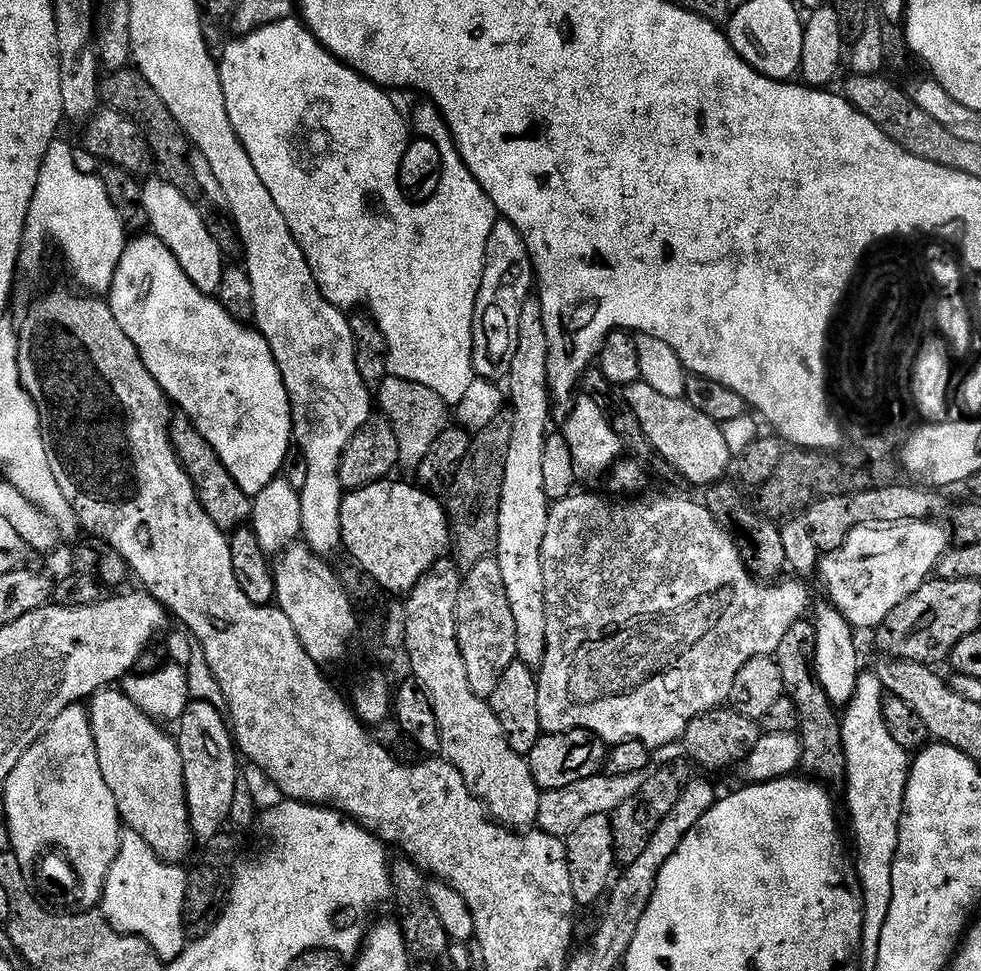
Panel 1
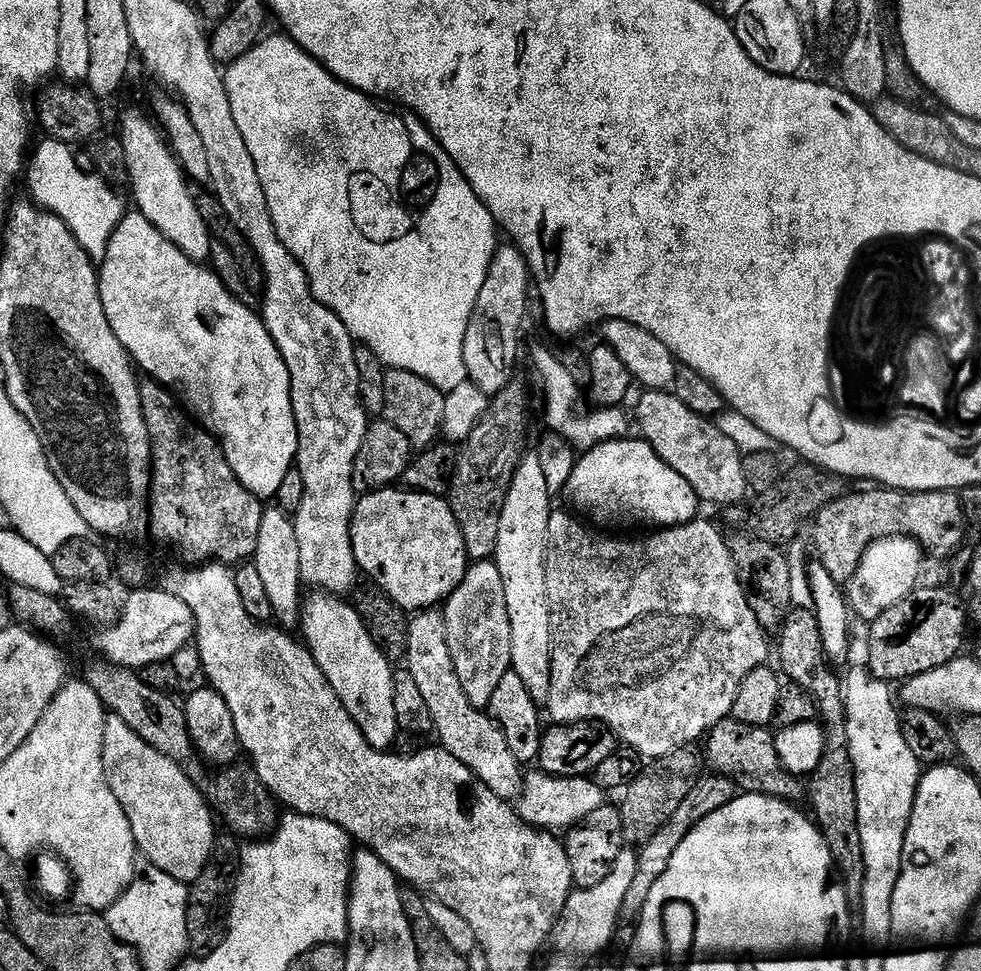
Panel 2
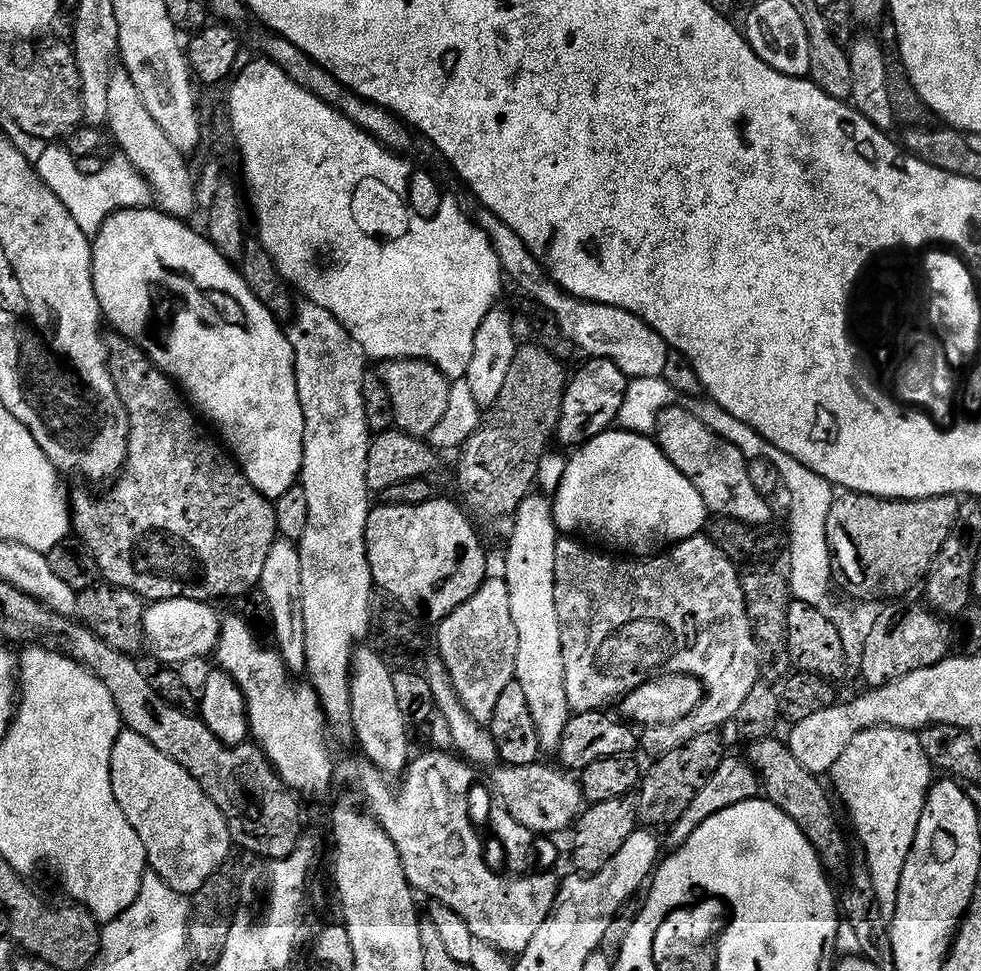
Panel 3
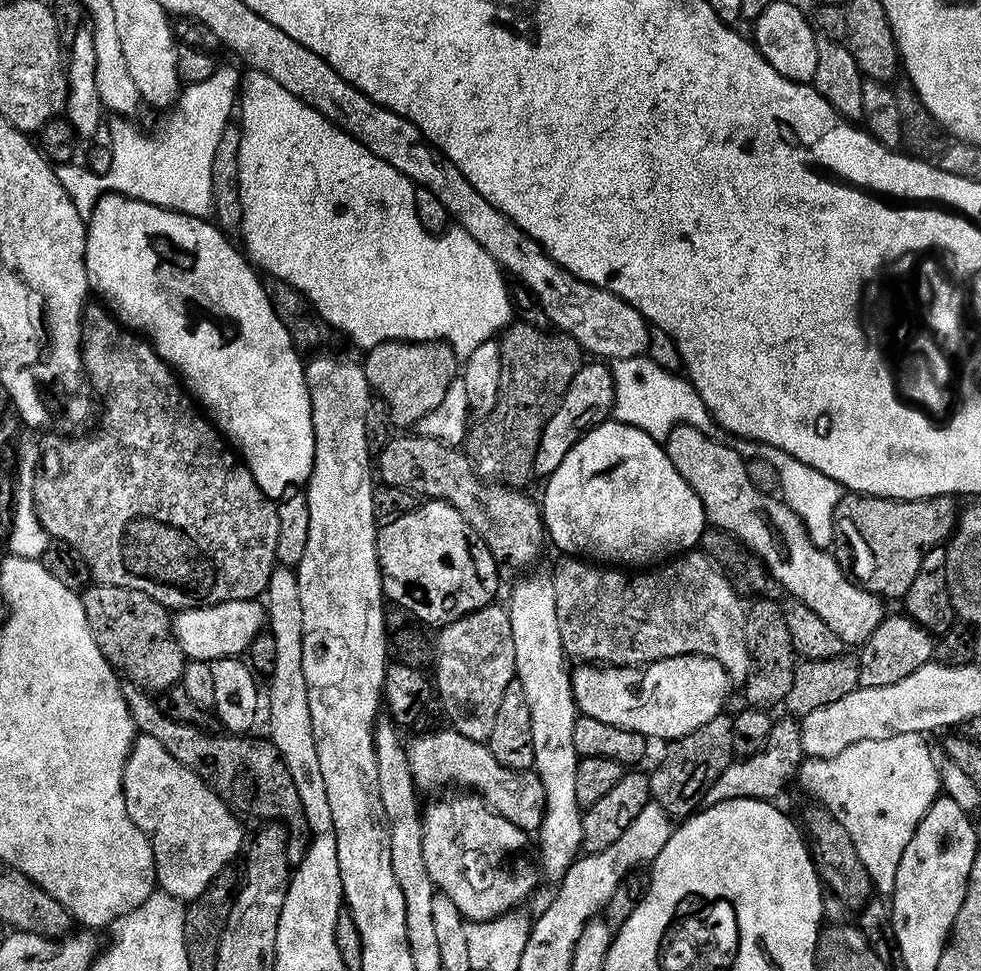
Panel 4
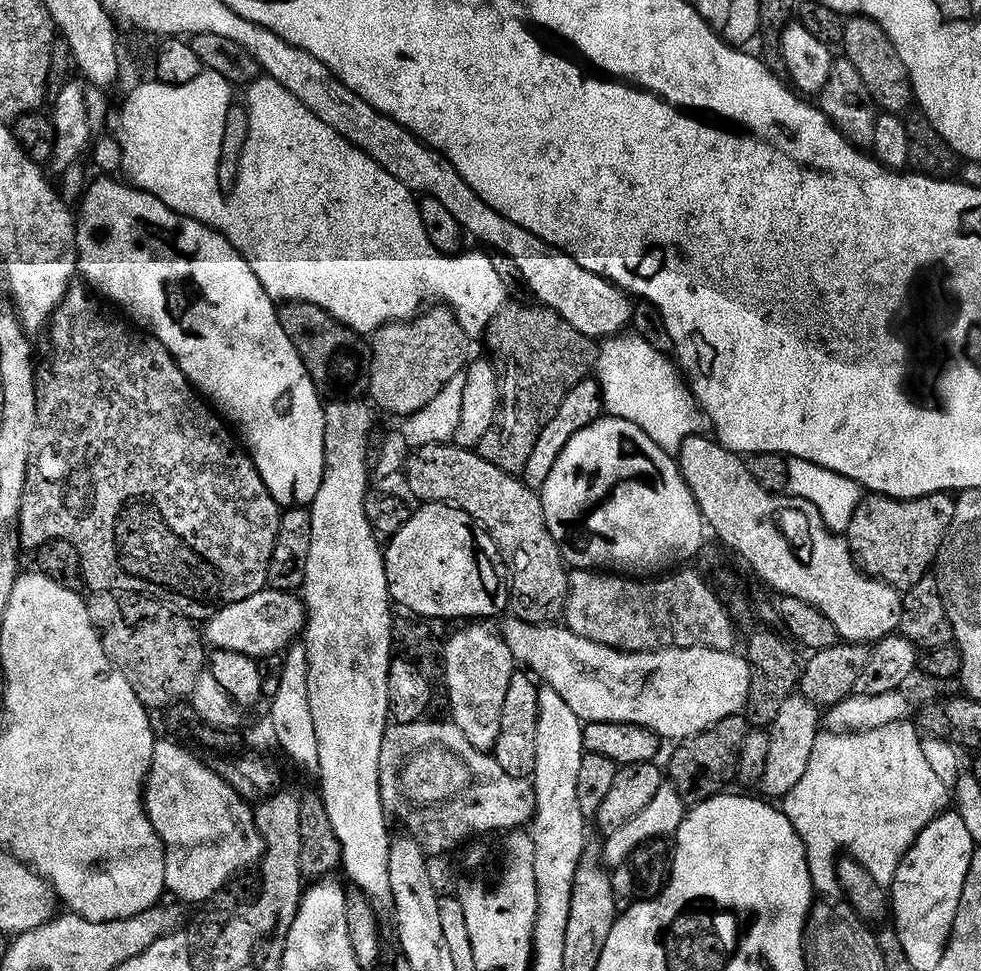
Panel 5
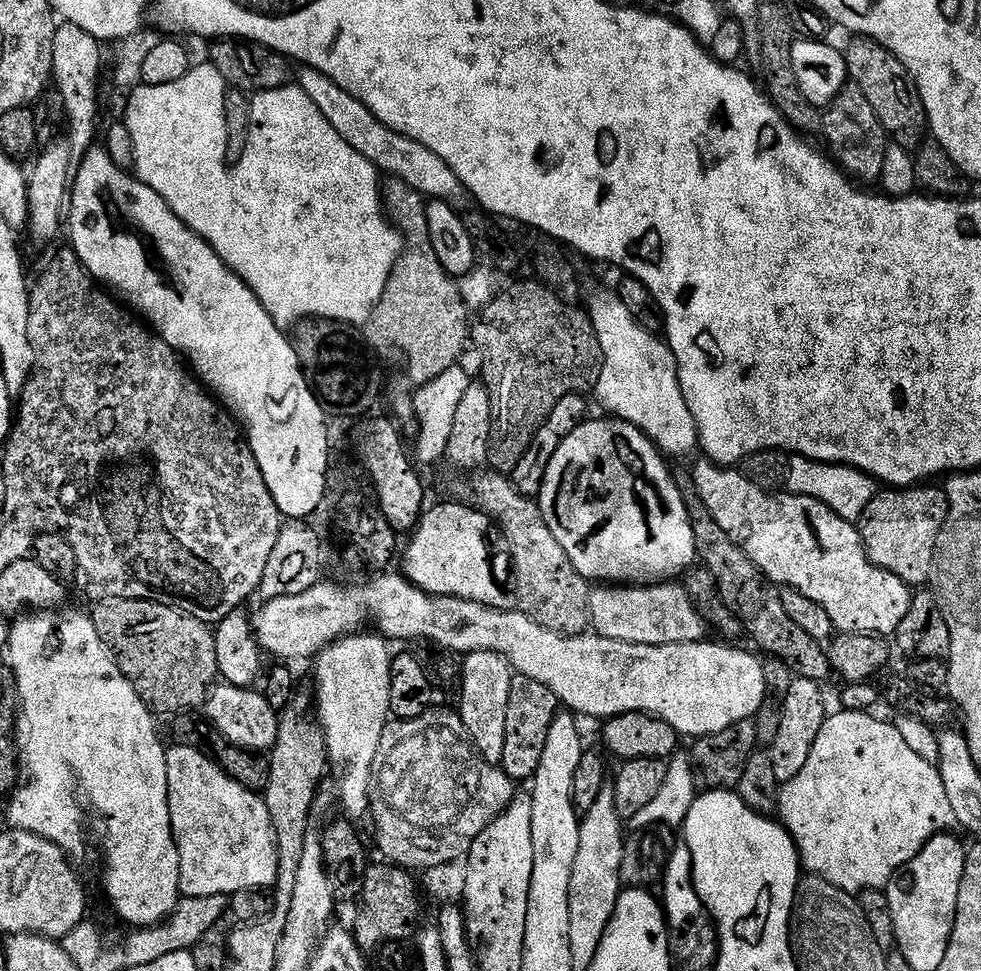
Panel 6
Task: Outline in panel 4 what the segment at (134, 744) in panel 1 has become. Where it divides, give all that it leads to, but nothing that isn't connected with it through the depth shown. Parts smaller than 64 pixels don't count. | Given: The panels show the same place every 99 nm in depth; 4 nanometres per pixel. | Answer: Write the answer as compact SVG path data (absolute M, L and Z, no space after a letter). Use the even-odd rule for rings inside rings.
M155 738L137 739L126 766L124 793L134 826L146 834L154 850L156 883L176 900L198 899L231 865L228 863L239 854L240 847L241 852L245 847L245 825L228 803L198 774L186 770Z

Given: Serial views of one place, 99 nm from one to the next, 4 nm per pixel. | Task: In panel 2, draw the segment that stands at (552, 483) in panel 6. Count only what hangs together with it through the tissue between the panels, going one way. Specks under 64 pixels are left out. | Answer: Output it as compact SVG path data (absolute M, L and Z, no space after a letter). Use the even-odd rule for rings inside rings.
M632 439L608 440L577 459L566 487L566 496L572 499L571 507L581 517L597 520L592 521L597 525L649 524L649 529L659 530L697 519L698 497L690 482L678 470L666 466L644 439Z

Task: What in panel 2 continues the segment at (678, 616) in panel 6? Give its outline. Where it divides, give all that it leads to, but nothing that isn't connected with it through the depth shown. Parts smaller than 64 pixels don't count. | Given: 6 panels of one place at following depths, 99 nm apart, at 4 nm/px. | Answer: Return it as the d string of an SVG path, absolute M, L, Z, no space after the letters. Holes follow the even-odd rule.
M556 510L552 513L550 530L548 531L548 557L544 567L546 570L546 594L548 595L550 622L552 623L553 674L546 707L548 707L548 712L553 719L552 722L557 725L576 724L578 721L592 720L598 724L603 724L605 728L615 734L617 741L623 742L629 748L634 748L641 758L647 758L648 760L657 760L666 754L674 754L674 750L686 748L703 741L711 728L718 726L718 722L731 717L734 698L738 698L738 686L742 686L742 678L746 678L746 674L750 674L750 670L765 667L769 663L769 637L766 635L763 626L758 622L758 618L754 618L754 610L750 610L750 602L746 602L746 594L739 584L738 574L735 573L734 562L731 560L730 550L727 549L725 533L720 533L710 521L697 518L691 520L688 524L680 524L676 528L662 528L653 531L648 534L652 536L644 536L641 540L619 540L616 536L603 536L602 533L595 532L595 530L600 530L589 526L583 519L573 515L571 511L568 512ZM668 608L672 608L672 610L674 608L676 610L684 608L684 612L690 612L690 614L710 614L710 630L704 632L704 636L700 636L700 640L696 640L694 648L688 652L684 662L672 670L670 678L674 678L674 682L654 682L654 684L650 684L646 688L640 688L640 690L620 688L620 686L612 688L608 682L610 682L610 676L614 672L618 672L618 676L620 676L620 672L624 672L624 674L628 672L630 686L634 686L634 678L640 678L640 676L648 678L648 672L642 672L640 652L648 652L648 634L664 634L664 624L656 624L654 614L660 614L660 618L664 618L668 622L668 618L666 618ZM580 630L584 630L584 652L582 652L582 648L578 650L578 634L580 634ZM588 648L594 648L594 670L590 666L592 660L584 660Z

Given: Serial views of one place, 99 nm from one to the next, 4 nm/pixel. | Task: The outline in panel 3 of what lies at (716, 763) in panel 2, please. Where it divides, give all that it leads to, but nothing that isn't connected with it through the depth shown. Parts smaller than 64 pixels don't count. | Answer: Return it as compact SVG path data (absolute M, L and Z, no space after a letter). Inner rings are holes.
M776 739L753 740L747 745L746 759L756 769L756 774L762 781L763 795L774 806L778 806L778 810L786 813L796 823L798 830L802 830L802 834L806 834L806 838L814 846L821 864L824 865L825 872L829 874L847 873L850 868L848 840L844 837L843 830L840 829L840 820L836 817L837 805L834 803L829 789L827 787L824 789L820 785L821 777L806 770L806 766L802 766L802 762L798 762L798 758L794 758L794 754L788 749L787 743L783 739Z

